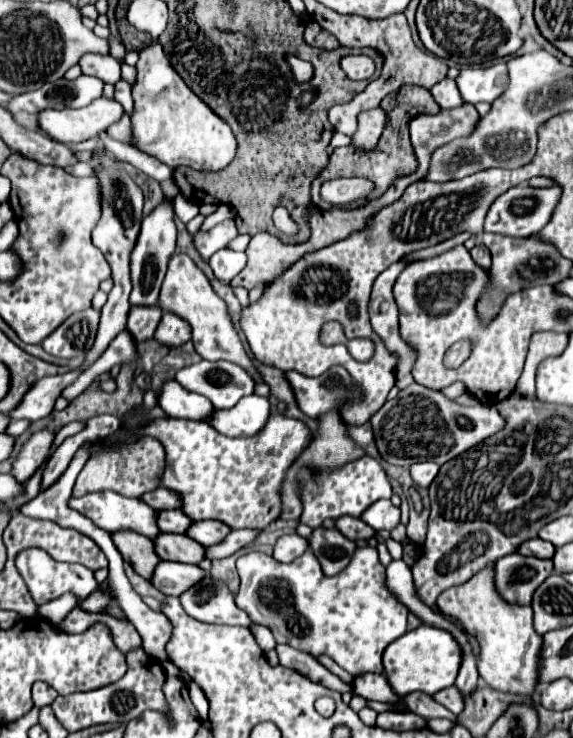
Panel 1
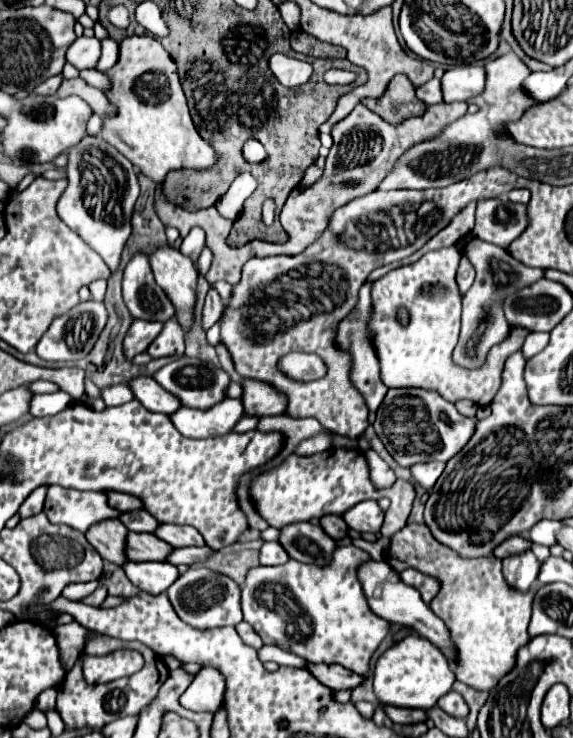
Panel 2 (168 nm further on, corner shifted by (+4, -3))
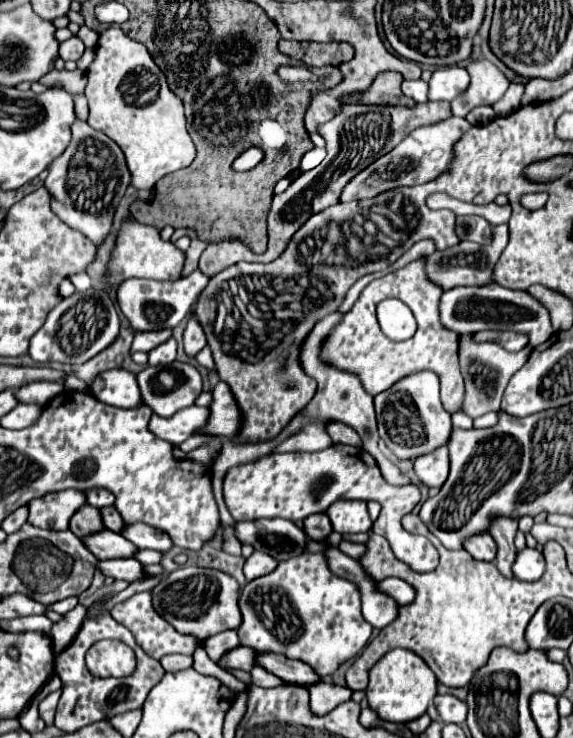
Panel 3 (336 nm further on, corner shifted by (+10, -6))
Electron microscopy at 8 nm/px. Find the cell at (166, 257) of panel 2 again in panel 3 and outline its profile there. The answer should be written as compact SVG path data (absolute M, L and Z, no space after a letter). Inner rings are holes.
M128 219L116 241L116 249L112 253L112 261L108 265L108 281L112 285L122 283L124 279L138 277L138 279L158 279L158 281L178 281L182 277L186 255L174 243L162 241L160 231L156 227L148 227L138 223L136 219Z

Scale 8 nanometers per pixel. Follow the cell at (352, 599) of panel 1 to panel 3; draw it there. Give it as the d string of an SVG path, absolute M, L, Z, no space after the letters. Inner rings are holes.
M304 553L296 559L280 561L272 573L250 581L240 591L238 603L242 613L238 637L242 645L252 647L256 651L280 653L288 659L300 659L310 667L314 667L314 671L322 677L332 675L344 661L356 657L366 647L372 635L370 623L364 621L360 613L360 599L356 597L356 585L334 575L328 567L328 559L324 553Z

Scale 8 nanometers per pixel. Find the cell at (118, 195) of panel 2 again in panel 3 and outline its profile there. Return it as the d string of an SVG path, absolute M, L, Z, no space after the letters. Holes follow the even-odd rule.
M74 121L72 141L66 151L52 161L44 185L52 195L52 211L68 227L80 231L100 247L112 229L116 207L130 185L130 171L120 147L116 147L112 139L88 127L84 121Z

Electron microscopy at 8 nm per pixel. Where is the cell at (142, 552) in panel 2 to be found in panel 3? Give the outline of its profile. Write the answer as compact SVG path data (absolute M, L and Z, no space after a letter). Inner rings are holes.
M108 529L100 531L100 535L92 535L92 539L88 539L88 543L84 543L84 545L88 545L90 551L100 561L126 559L126 557L134 557L138 553L138 547L134 547L120 533L114 533L114 531L108 531Z

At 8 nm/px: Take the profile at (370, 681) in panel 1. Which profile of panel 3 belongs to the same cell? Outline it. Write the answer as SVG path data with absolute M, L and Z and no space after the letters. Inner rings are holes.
M260 653L260 663L270 673L278 675L282 681L296 683L296 685L316 685L320 683L320 675L308 663L284 659L284 655L272 655L272 653Z

